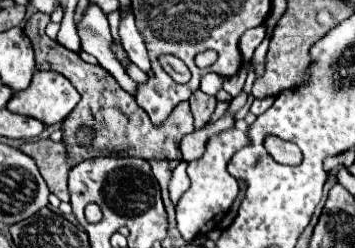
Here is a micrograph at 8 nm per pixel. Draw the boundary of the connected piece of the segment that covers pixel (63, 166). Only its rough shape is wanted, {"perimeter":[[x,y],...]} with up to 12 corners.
{"perimeter":[[41,139],[19,149],[35,159],[49,191],[69,201],[73,161],[65,143]]}

